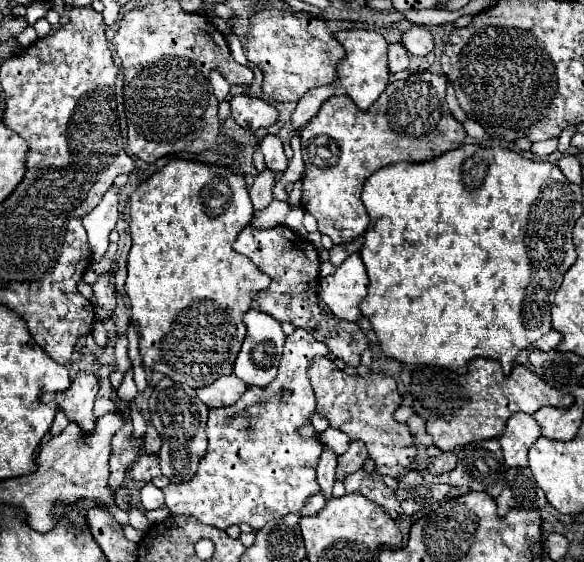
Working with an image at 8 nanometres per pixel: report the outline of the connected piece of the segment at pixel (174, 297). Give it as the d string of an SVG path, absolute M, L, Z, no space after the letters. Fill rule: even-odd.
M172 159L168 161L160 171L156 171L148 181L144 181L132 195L130 195L130 209L132 209L132 221L130 221L130 233L132 233L132 249L128 253L128 277L126 277L126 297L130 301L130 323L136 327L138 337L140 337L140 357L142 357L142 367L150 371L158 371L166 377L172 377L176 381L186 383L192 389L210 385L216 377L220 375L230 375L232 363L236 359L236 353L240 351L240 345L246 337L246 325L242 321L244 313L250 309L252 297L262 291L264 287L270 285L270 277L266 277L248 257L236 253L232 249L236 237L248 225L254 217L254 207L246 189L244 173L236 173L226 165L216 165L216 163L204 163L204 161L190 161L190 159Z

